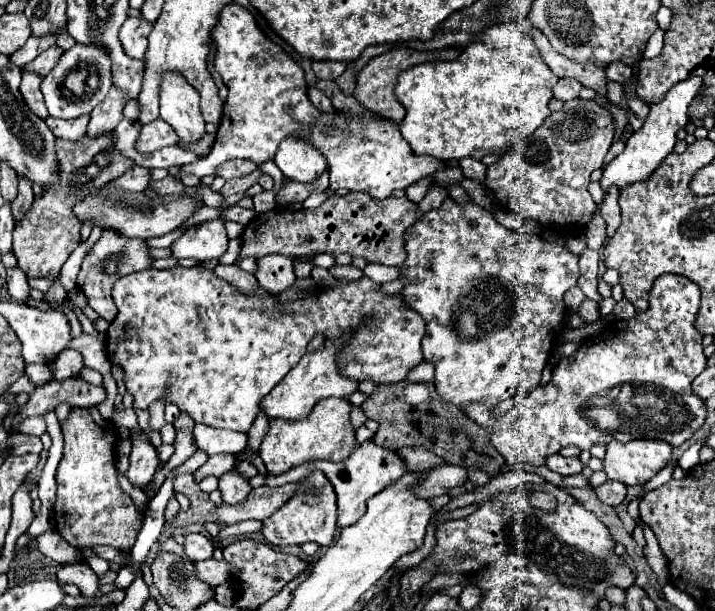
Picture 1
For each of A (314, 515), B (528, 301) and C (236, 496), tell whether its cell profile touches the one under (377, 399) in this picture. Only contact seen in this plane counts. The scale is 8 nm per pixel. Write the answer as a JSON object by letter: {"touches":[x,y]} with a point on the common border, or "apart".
{"A":"apart","B":{"touches":[446,401]},"C":"apart"}

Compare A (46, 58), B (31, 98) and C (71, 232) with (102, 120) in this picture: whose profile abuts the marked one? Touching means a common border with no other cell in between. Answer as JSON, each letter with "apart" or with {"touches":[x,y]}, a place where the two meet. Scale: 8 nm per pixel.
{"A":"apart","B":"apart","C":{"touches":[98,135]}}

